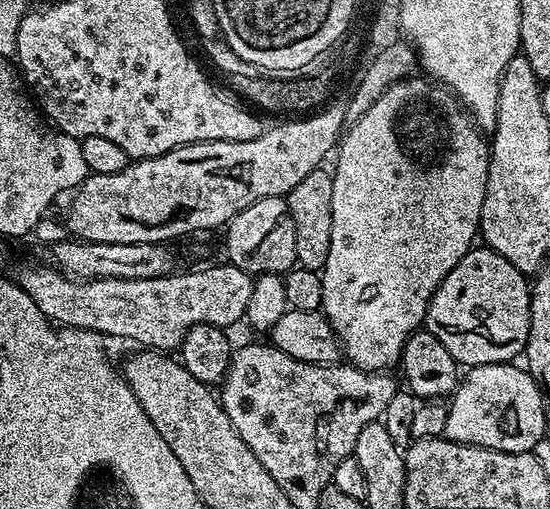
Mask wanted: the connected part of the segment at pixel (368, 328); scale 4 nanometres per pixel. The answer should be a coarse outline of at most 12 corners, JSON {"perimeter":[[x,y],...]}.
{"perimeter":[[405,77],[345,128],[321,312],[399,362],[471,250],[488,139]]}

